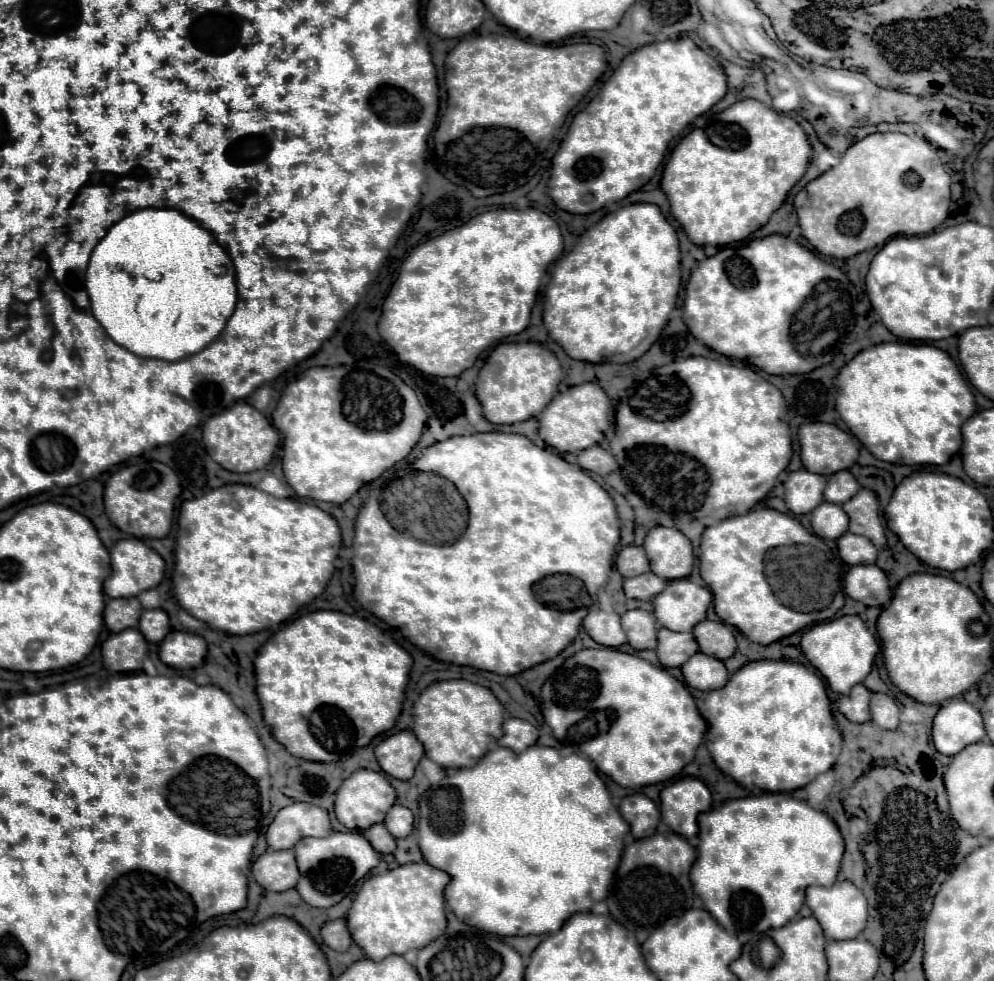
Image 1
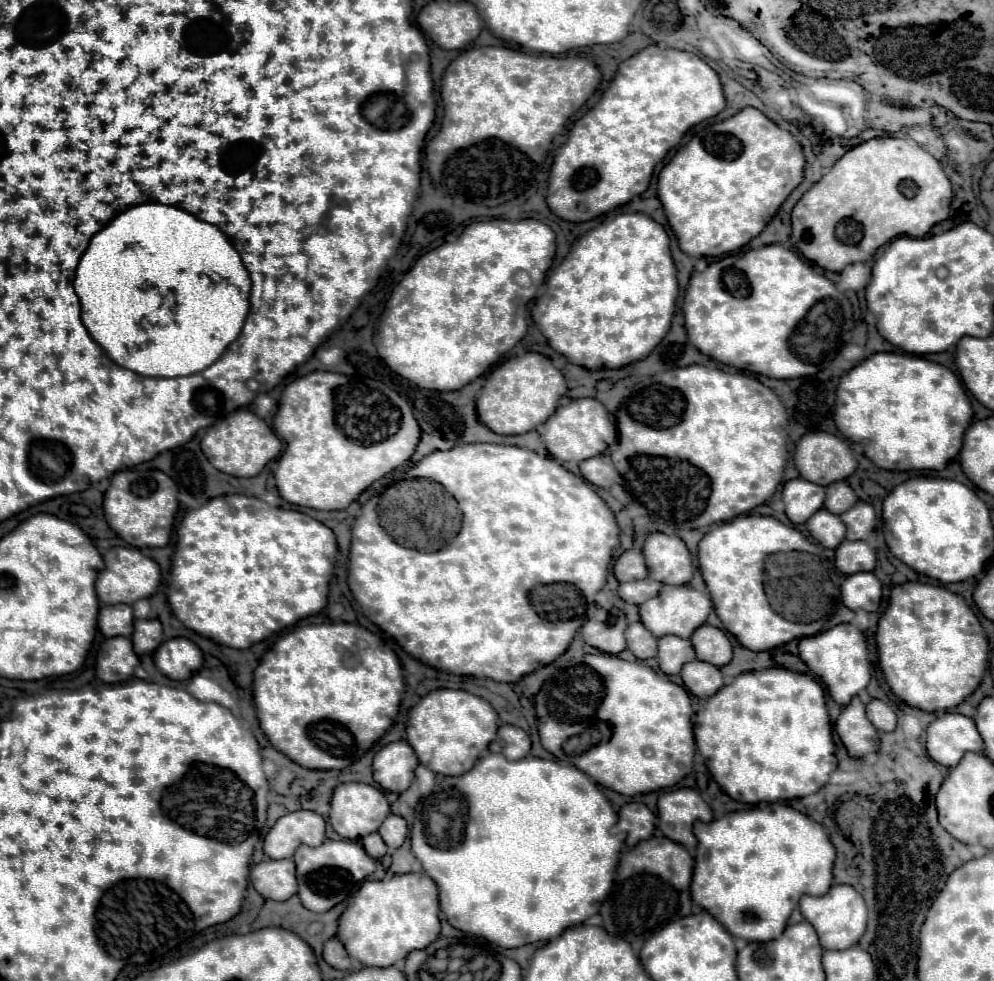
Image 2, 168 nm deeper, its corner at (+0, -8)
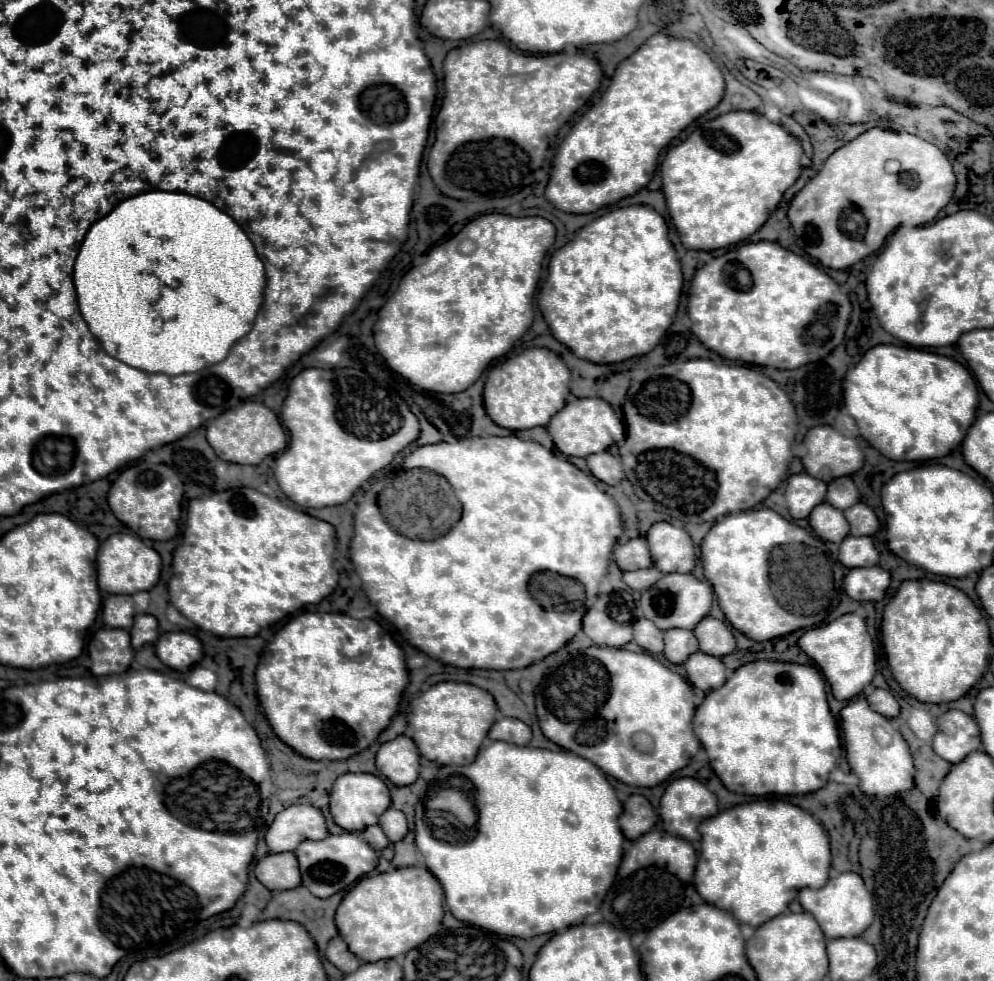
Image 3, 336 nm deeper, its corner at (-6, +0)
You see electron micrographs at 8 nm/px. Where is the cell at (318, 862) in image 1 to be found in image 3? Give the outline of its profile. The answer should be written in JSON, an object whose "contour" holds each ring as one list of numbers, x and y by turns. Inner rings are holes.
{"contour":[[344,832,338,836,328,836,324,840,304,840,296,852,302,872,302,884,318,898,328,898,344,888,348,888,352,882,356,882,360,876,372,872,378,866,378,854,362,840,362,836,354,832]]}

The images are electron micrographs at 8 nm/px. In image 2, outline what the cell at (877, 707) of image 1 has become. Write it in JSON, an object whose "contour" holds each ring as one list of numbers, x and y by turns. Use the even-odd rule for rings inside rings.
{"contour":[[870,700,870,704,866,706,866,716,882,732,892,732,896,728,894,710,888,704,884,704,882,700]]}

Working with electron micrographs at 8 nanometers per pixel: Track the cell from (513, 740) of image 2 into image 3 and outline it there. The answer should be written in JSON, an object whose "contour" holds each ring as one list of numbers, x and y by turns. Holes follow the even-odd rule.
{"contour":[[500,718,492,724,488,738,490,740,506,740,506,742,512,742,512,744,518,744,518,746,526,746,532,738,532,732,522,720]]}

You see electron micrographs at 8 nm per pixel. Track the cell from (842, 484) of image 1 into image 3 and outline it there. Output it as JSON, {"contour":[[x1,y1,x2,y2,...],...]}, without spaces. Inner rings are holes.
{"contour":[[838,478,832,480,828,484,828,494,826,494,826,502,838,510,846,510,850,506,854,506,856,502,860,502,860,494,858,488,854,486,852,478]]}

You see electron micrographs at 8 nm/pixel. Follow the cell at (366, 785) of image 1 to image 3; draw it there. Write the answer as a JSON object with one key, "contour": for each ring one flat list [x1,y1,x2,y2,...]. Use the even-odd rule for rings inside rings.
{"contour":[[342,774,334,782,334,788,332,788,332,794,330,794,330,804,328,804,334,822,348,832,360,832,366,826,378,824,378,818,382,816,382,812,388,806,390,806,388,788,374,774]]}

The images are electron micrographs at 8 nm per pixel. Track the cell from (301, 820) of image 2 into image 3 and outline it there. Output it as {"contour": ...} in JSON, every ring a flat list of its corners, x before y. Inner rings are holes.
{"contour":[[294,804,282,810,266,832,270,852,292,852,306,838,324,840,328,836,324,816,310,804]]}

